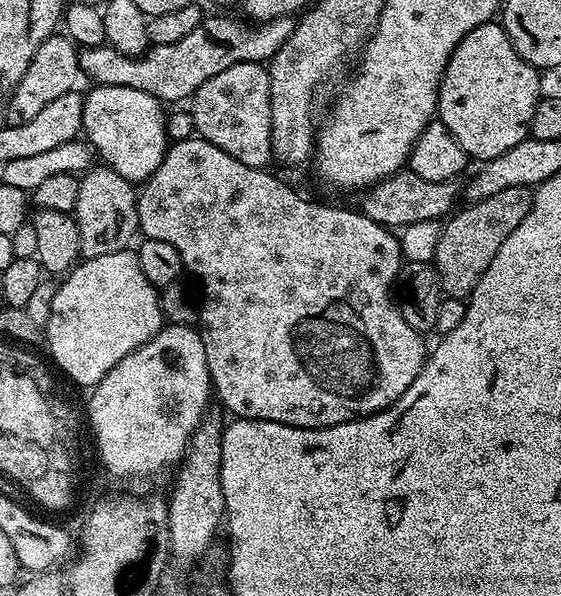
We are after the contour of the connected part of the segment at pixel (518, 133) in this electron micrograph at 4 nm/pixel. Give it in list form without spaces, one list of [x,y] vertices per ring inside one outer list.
[[[490,22],[475,26],[475,30],[467,34],[467,38],[457,43],[447,62],[447,70],[439,86],[437,116],[440,123],[451,130],[455,142],[459,142],[466,157],[473,159],[474,156],[477,162],[494,160],[507,154],[511,146],[519,146],[519,142],[530,139],[529,120],[535,114],[535,106],[543,95],[541,76],[542,73],[531,67],[519,54],[519,50],[515,50],[511,38],[500,23]]]

